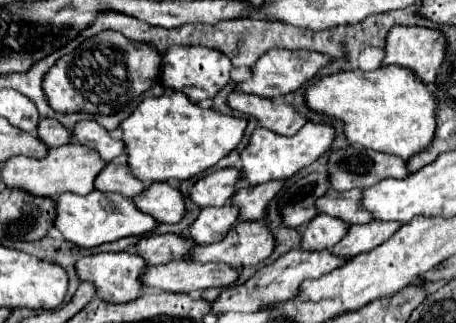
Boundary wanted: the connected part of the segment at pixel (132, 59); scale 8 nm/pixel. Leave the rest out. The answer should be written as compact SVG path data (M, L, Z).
M99 32L93 38L87 38L87 44L81 44L71 54L65 54L57 64L47 72L43 80L43 92L51 108L61 108L57 112L77 112L87 114L115 114L141 92L149 90L161 70L161 54L149 44L127 40L119 32Z

